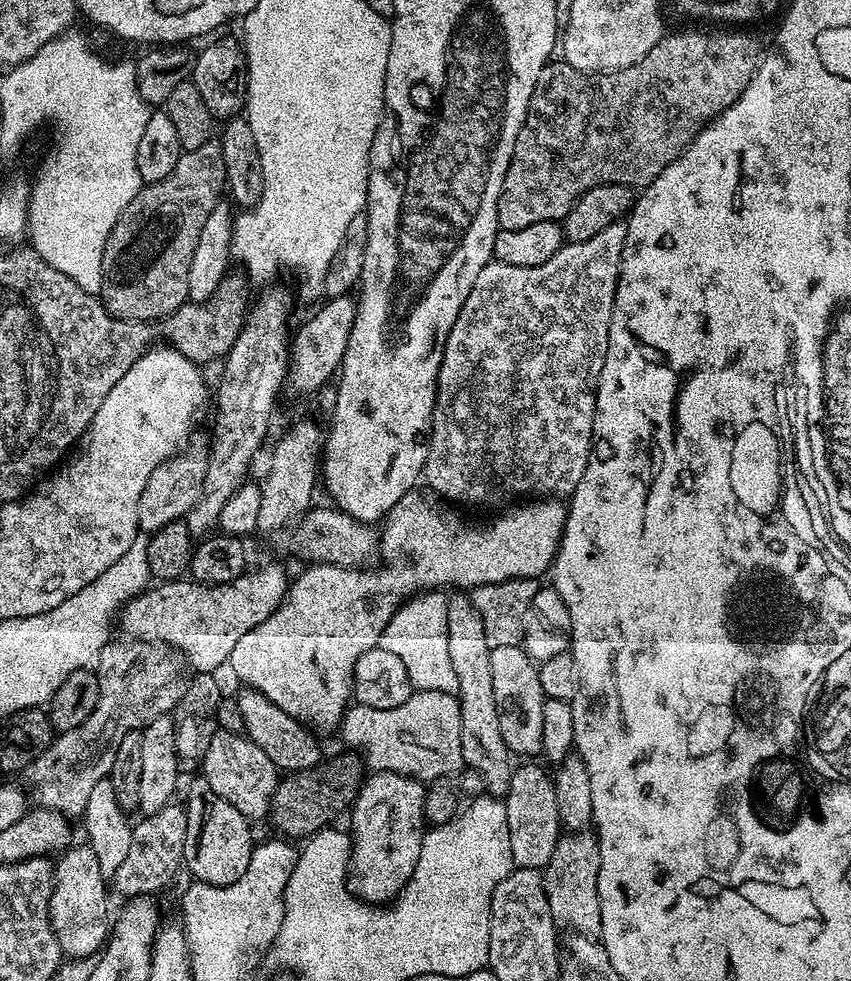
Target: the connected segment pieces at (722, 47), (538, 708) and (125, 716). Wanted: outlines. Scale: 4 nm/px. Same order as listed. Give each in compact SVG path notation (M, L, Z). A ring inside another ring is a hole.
M708 30L703 36L700 32L676 32L665 34L660 37L659 42L634 66L626 66L617 72L583 72L574 70L574 66L563 62L549 62L538 74L538 82L534 82L534 94L530 94L530 106L526 118L522 122L522 130L518 130L518 138L514 142L514 154L510 158L510 166L502 178L502 194L498 194L498 218L497 225L506 230L522 230L522 226L534 226L534 222L546 222L547 220L563 221L564 215L586 194L586 190L594 190L594 186L603 184L626 184L633 190L643 190L648 187L658 174L666 170L678 159L692 139L697 136L700 129L706 124L712 123L716 117L721 116L735 100L740 97L742 90L750 82L750 78L756 73L758 63L758 52L756 56L756 44L748 36L743 36L740 30Z
M520 644L498 646L491 649L490 669L494 702L497 703L498 726L501 727L506 747L517 757L535 757L532 755L540 752L542 742L542 706L546 699L537 661L530 659Z
M132 640L124 643L128 644L105 644L100 657L96 659L94 671L98 678L98 706L94 706L94 714L90 714L90 718L82 722L82 726L59 733L53 739L52 745L27 769L26 777L28 776L29 782L32 783L30 796L39 807L60 812L69 818L83 817L86 801L90 799L94 786L111 777L114 754L118 754L118 745L122 743L122 738L126 738L126 734L131 732L141 731L154 718L175 713L176 704L182 698L186 687L185 665L181 657L163 642Z

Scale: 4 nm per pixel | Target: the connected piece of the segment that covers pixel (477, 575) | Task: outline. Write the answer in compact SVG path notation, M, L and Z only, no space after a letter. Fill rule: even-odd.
M413 490L402 494L402 498L398 498L398 502L389 510L388 515L382 521L384 532L382 528L382 535L378 540L378 552L381 557L384 555L388 559L391 568L372 568L373 566L368 566L361 570L360 568L339 568L336 564L313 563L311 566L305 567L308 569L297 580L295 577L291 581L290 589L276 613L266 622L254 626L254 630L242 634L242 638L238 638L238 642L234 642L234 650L230 650L226 664L227 667L232 667L232 672L241 680L239 682L241 685L253 688L255 692L261 692L266 698L270 698L270 702L274 702L274 706L278 706L278 710L286 710L286 714L290 714L290 718L303 722L309 729L315 730L317 728L320 732L335 733L340 727L340 721L343 720L345 711L350 704L350 697L353 695L352 671L358 662L358 658L362 658L362 654L366 654L366 650L379 645L380 635L386 630L390 618L400 609L401 604L417 594L447 589L447 584L454 584L452 586L458 590L471 590L483 584L493 584L494 582L540 578L543 572L545 575L551 569L568 518L568 505L563 499L536 498L531 502L520 502L512 506L517 506L517 508L512 508L509 512L494 517L489 524L467 524L464 520L452 520L451 510L444 508L448 506L435 492L431 490L420 491Z

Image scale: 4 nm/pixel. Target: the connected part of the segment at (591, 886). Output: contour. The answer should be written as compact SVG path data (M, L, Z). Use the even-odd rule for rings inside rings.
M585 830L575 838L561 835L550 862L542 870L546 902L550 902L550 914L557 929L572 928L576 934L599 933L602 914L598 902L598 866L600 865L600 842L591 831Z

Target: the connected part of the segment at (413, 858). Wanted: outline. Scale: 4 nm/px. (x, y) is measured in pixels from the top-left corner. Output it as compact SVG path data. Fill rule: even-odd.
M372 772L360 785L360 793L352 803L350 817L350 839L352 854L348 858L348 874L346 883L349 892L373 906L384 906L395 901L404 891L408 880L414 874L414 866L418 866L418 854L422 850L426 821L424 818L425 785L419 780L394 774L393 772Z

